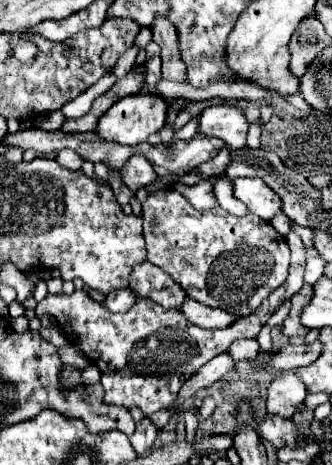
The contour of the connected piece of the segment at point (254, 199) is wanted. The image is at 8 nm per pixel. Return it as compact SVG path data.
M238 178L234 180L234 196L248 206L250 212L258 214L262 220L272 220L280 210L282 202L268 186L258 178Z

